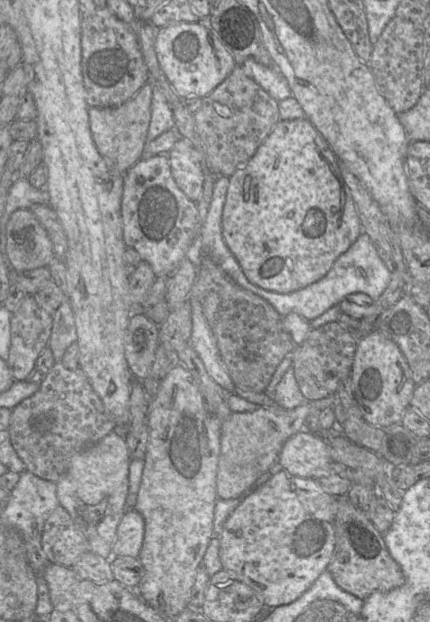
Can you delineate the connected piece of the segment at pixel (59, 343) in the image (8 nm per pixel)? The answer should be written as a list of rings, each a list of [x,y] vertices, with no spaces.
[[[64,300],[53,314],[51,335],[47,347],[52,350],[55,362],[62,360],[66,349],[77,340],[74,314],[68,300]]]

